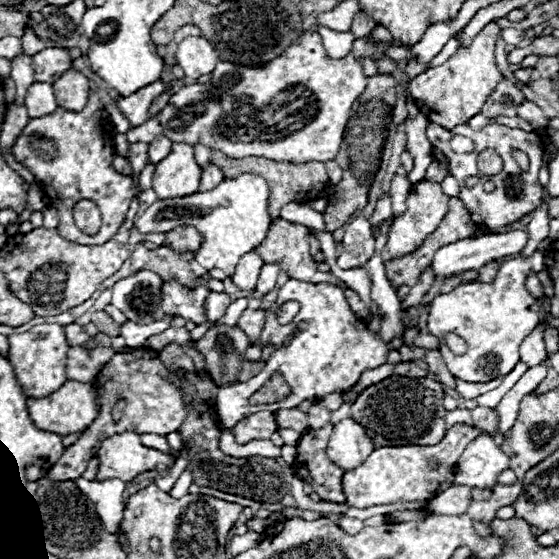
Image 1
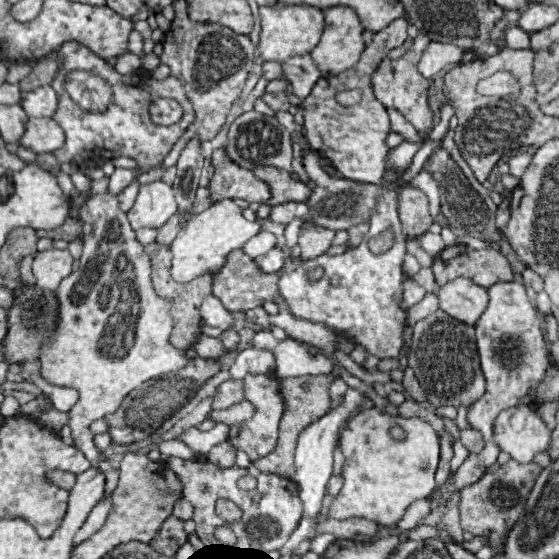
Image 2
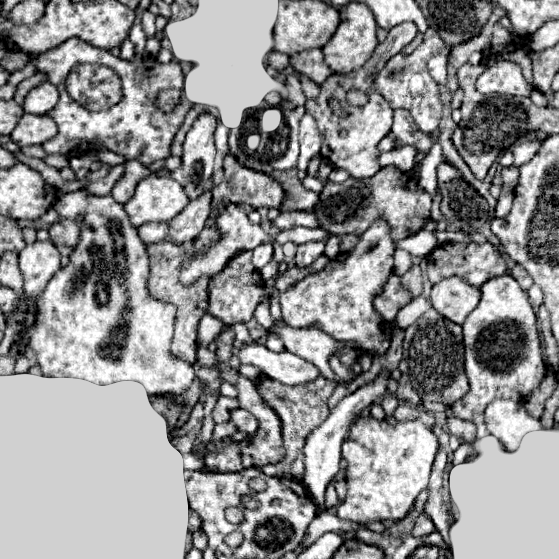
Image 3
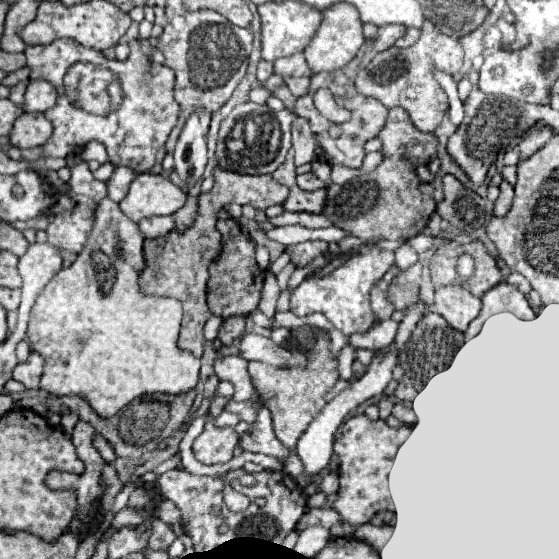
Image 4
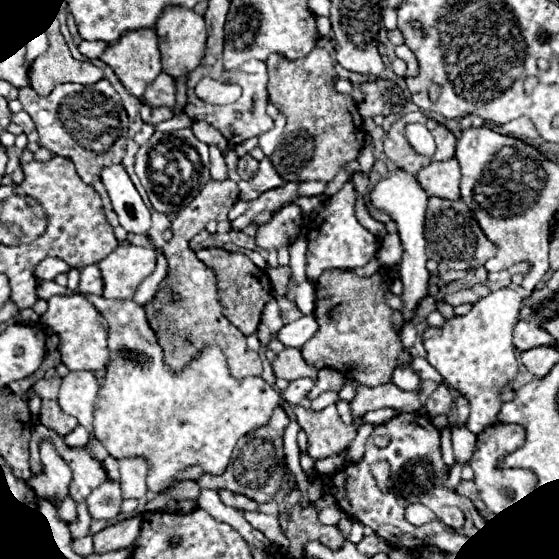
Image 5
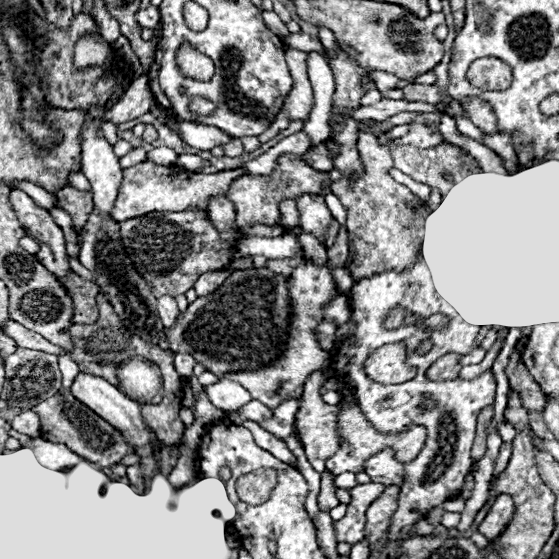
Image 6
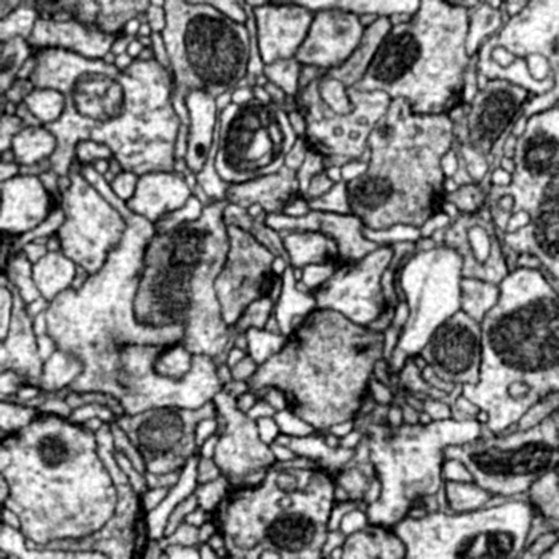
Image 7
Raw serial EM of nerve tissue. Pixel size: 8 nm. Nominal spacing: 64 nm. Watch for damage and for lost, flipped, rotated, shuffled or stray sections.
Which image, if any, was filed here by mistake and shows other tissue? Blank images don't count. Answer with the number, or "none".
6

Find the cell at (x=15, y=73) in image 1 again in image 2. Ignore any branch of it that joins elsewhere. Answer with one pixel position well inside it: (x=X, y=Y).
(x=6, y=94)

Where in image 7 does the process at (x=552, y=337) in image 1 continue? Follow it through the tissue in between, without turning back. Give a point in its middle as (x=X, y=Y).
(x=462, y=498)

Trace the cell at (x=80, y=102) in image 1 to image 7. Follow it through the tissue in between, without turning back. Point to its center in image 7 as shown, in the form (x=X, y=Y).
(x=31, y=146)

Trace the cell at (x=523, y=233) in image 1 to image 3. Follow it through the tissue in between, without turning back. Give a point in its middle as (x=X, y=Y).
(x=324, y=452)

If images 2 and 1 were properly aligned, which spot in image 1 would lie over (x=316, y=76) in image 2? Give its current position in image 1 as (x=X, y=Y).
(x=91, y=373)

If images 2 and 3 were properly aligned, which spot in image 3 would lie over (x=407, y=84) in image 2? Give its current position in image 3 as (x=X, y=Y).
(x=415, y=83)

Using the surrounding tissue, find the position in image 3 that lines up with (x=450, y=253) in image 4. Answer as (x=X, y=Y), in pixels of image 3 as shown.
(x=448, y=250)

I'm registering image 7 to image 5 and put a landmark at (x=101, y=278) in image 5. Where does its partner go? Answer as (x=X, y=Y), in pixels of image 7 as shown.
(x=136, y=191)

